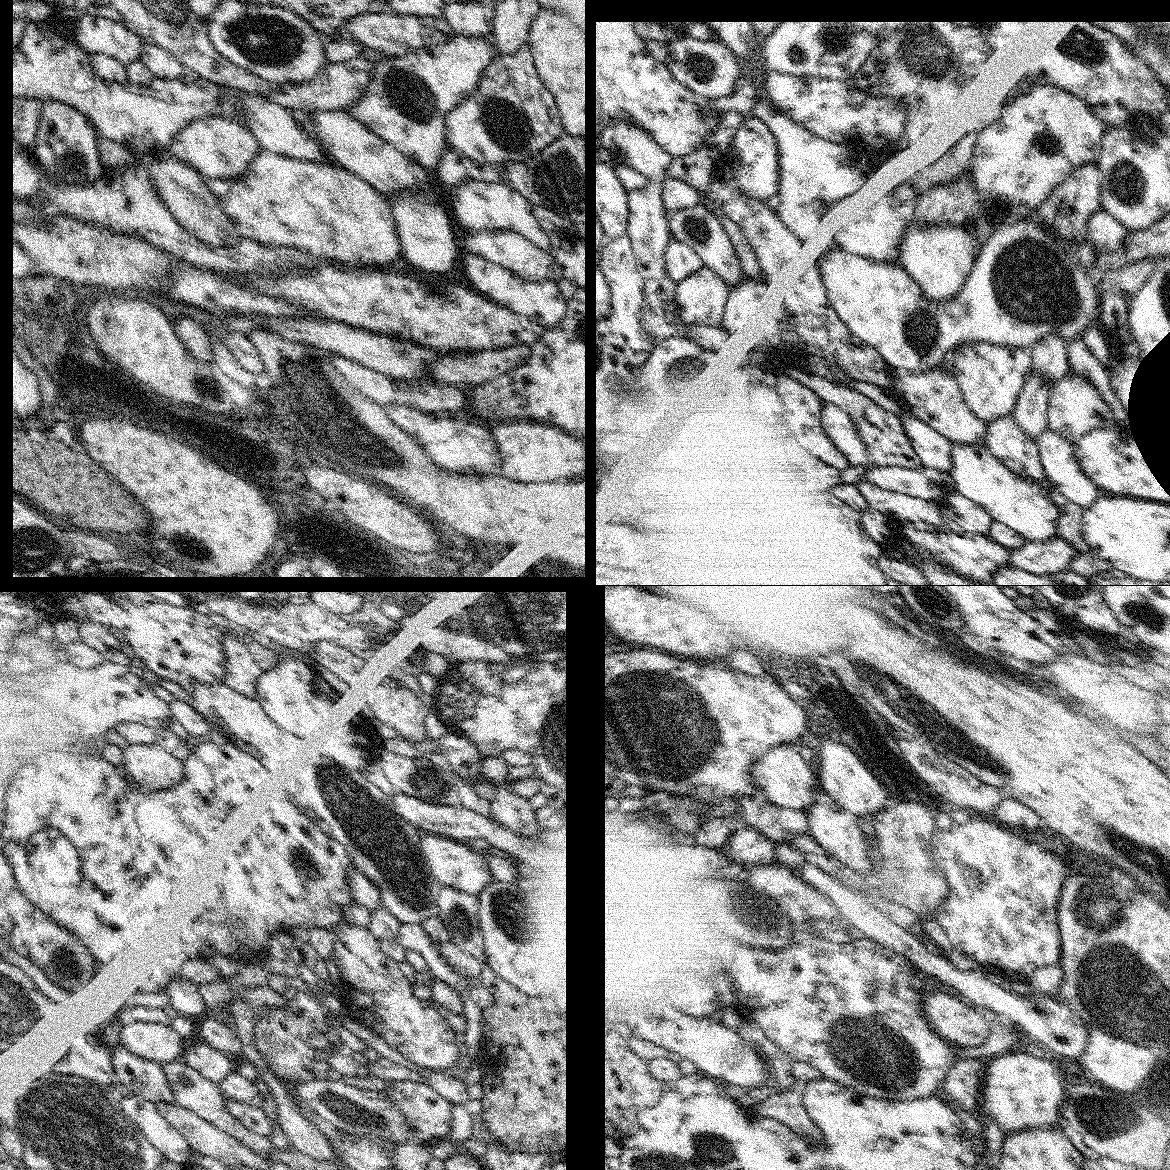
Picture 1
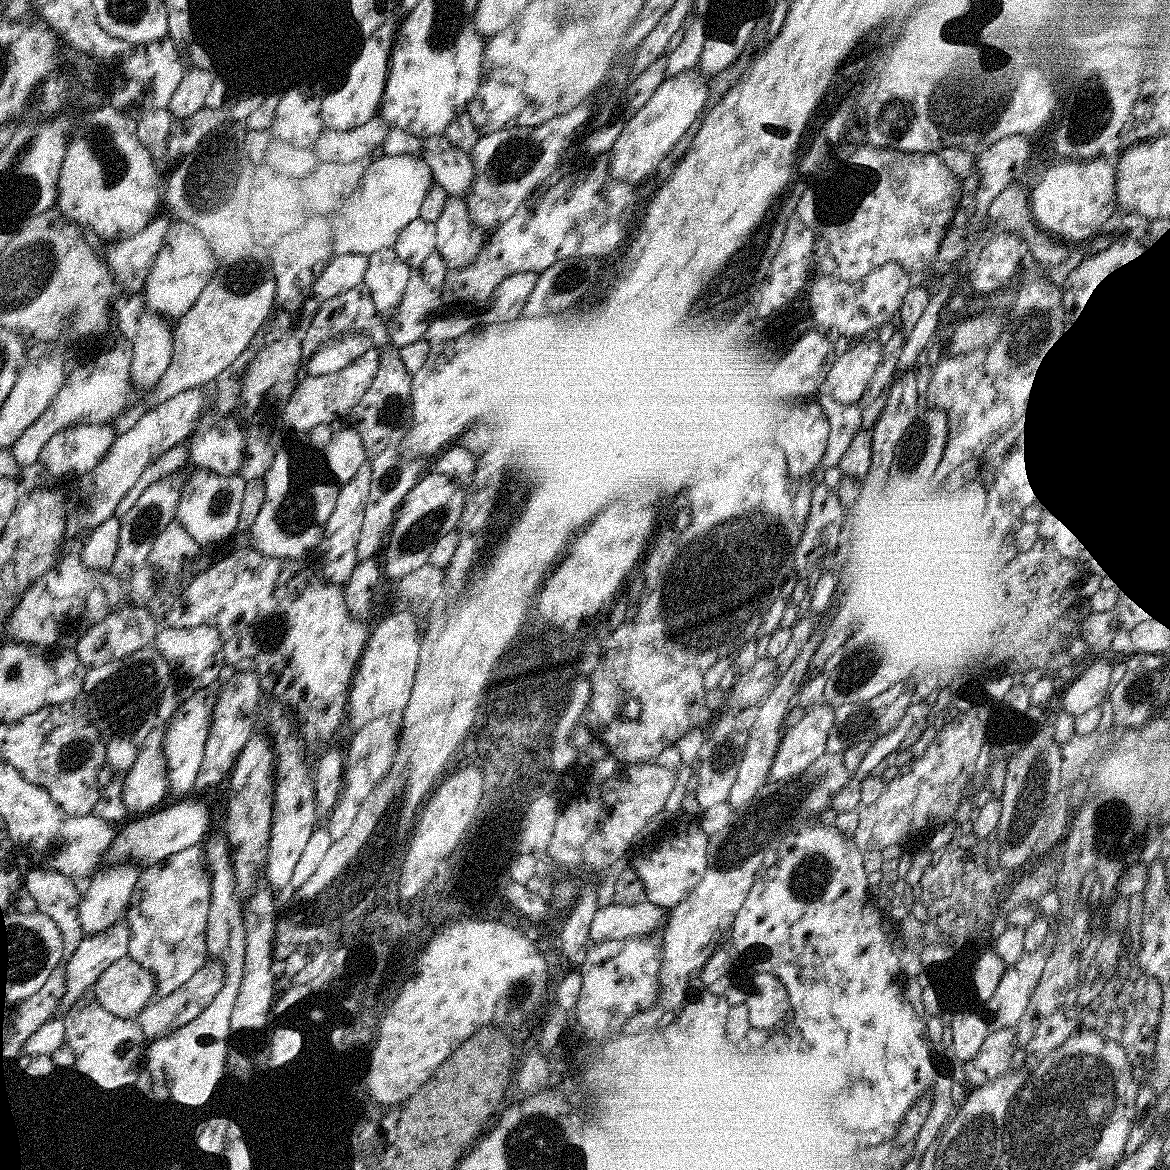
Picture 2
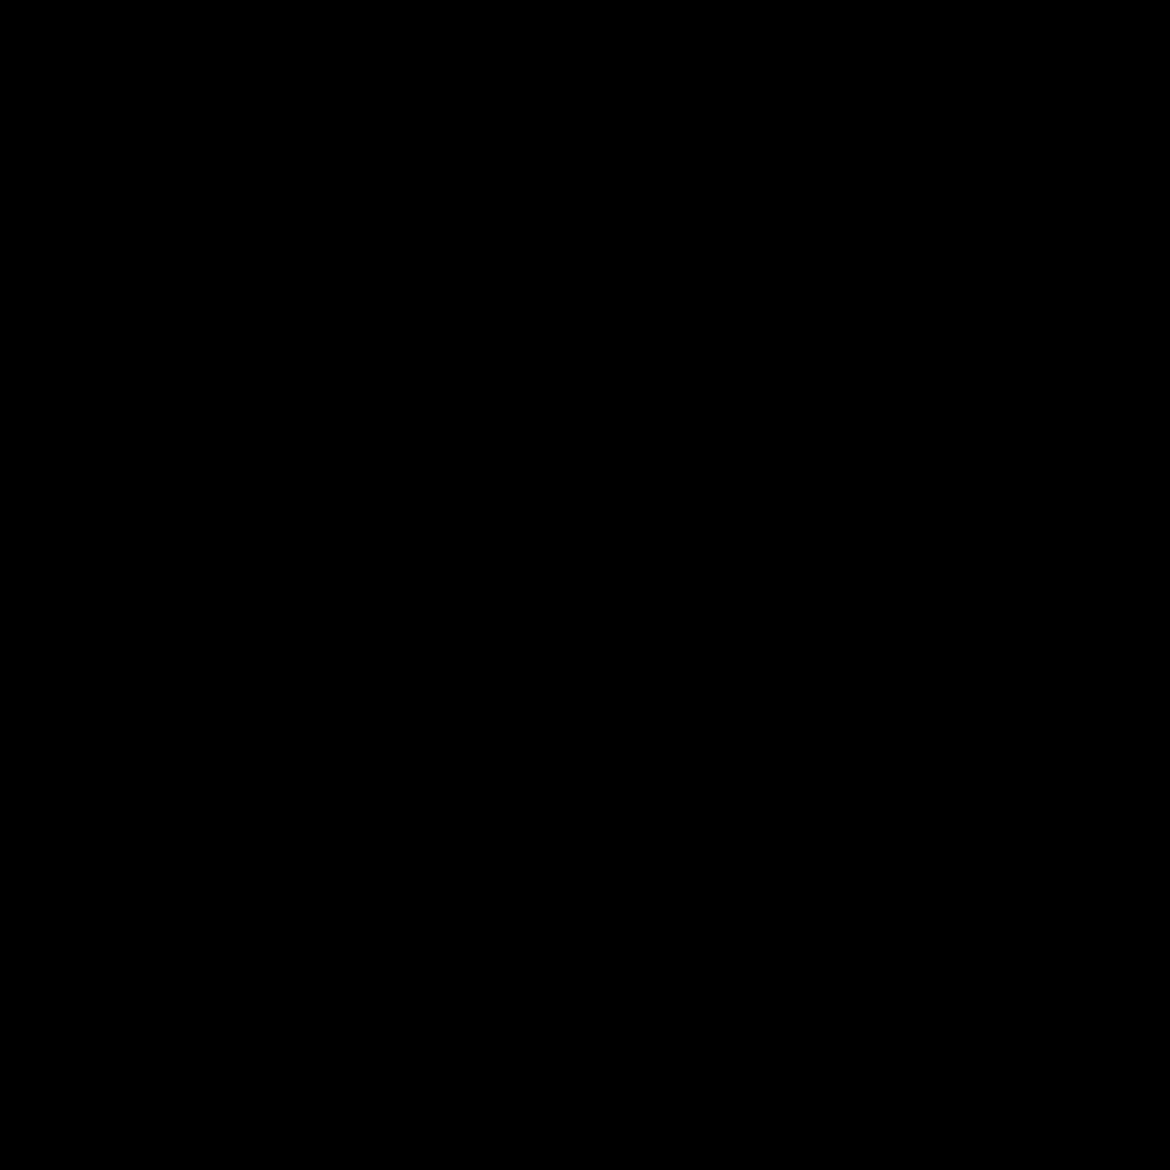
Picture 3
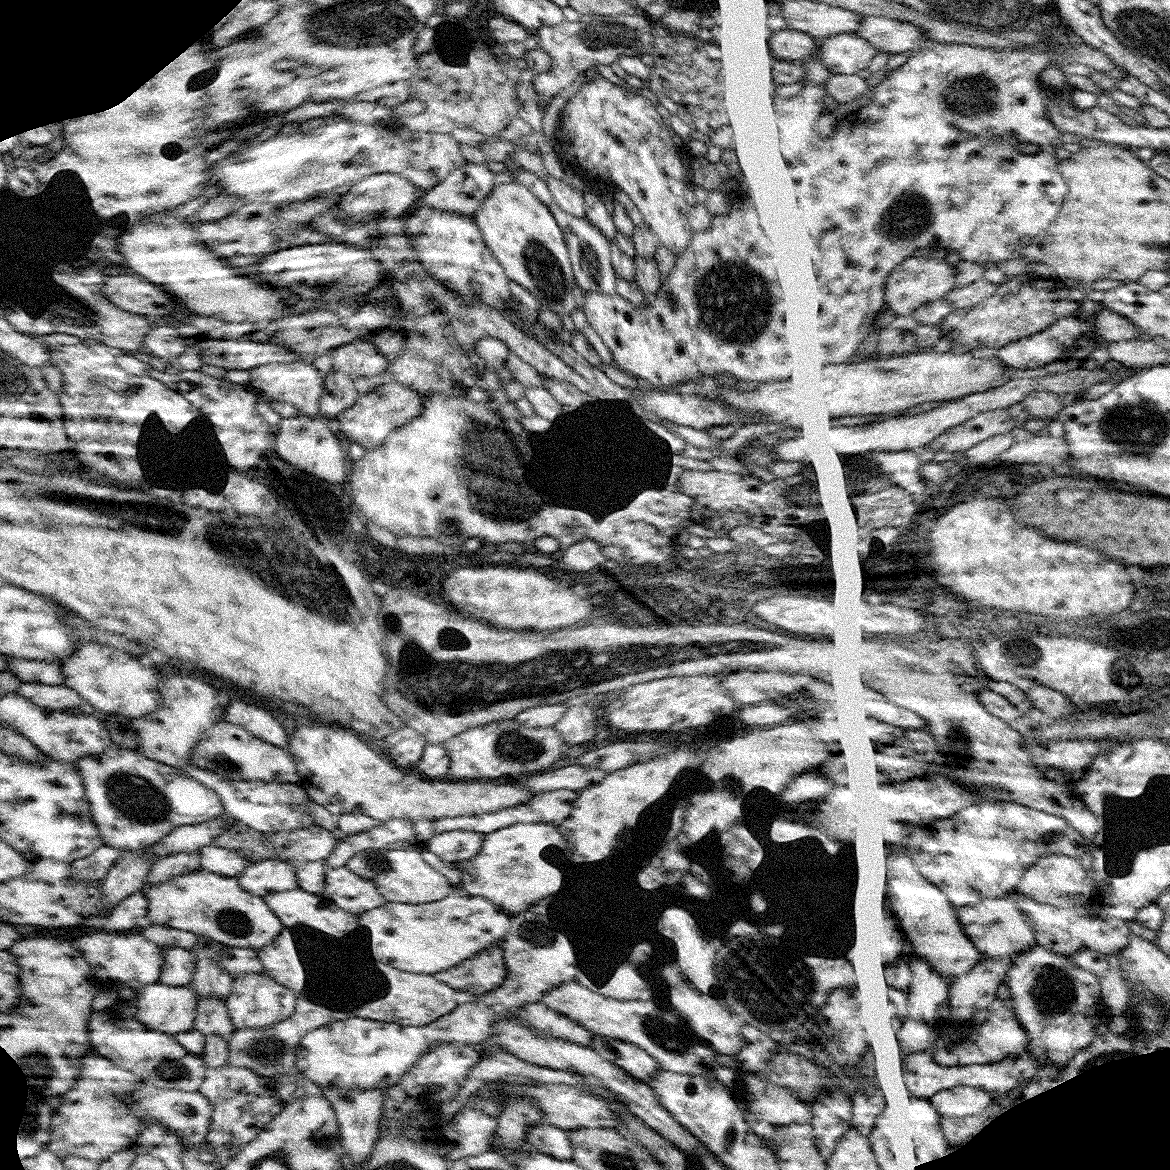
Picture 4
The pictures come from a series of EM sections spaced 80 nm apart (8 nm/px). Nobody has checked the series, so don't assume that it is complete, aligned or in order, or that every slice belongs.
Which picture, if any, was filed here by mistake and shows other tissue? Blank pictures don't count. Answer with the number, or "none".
none

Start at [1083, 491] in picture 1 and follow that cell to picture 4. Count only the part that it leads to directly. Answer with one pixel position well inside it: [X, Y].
[177, 970]

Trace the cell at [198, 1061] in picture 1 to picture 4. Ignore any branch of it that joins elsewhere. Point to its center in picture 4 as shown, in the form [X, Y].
[788, 43]

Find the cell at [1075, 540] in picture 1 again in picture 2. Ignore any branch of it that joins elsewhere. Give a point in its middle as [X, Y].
[400, 141]

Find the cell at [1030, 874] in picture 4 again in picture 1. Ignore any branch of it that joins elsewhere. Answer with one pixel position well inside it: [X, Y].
[214, 147]

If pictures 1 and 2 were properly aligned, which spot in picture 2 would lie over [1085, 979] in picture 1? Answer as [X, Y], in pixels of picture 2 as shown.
[959, 133]

